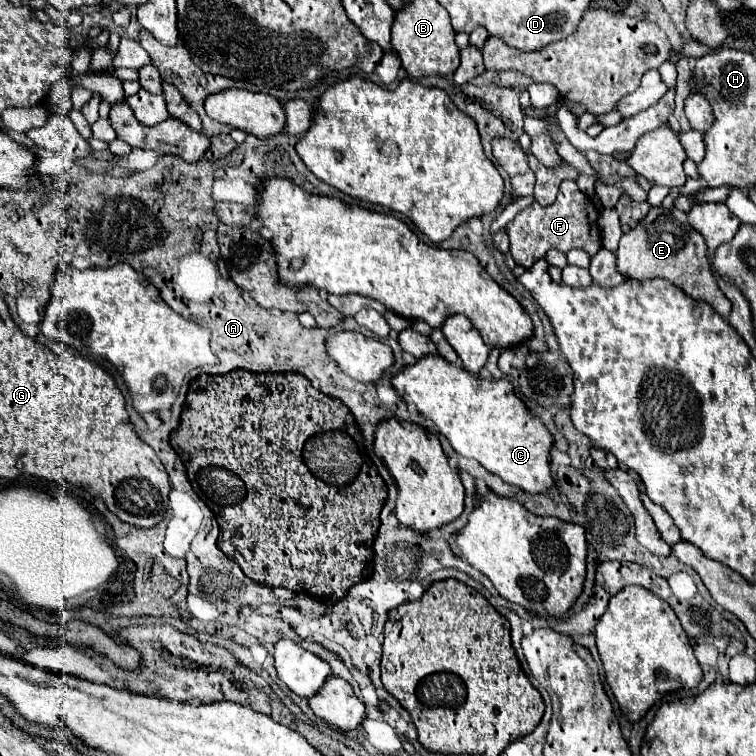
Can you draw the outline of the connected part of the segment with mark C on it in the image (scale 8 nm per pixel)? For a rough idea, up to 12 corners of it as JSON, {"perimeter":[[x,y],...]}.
{"perimeter":[[427,356],[391,384],[457,454],[531,494],[553,436],[505,378]]}

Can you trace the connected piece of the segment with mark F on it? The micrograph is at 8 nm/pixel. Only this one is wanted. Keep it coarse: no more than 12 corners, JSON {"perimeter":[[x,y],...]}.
{"perimeter":[[565,180],[551,206],[507,226],[511,254],[531,268],[557,248],[601,248],[593,202]]}

